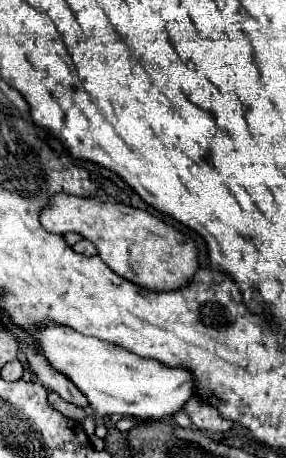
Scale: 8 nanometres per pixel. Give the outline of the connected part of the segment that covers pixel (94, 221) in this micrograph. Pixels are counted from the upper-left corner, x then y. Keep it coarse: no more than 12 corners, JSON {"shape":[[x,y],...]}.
{"shape":[[56,195],[40,215],[120,277],[180,289],[196,241],[122,203]]}

